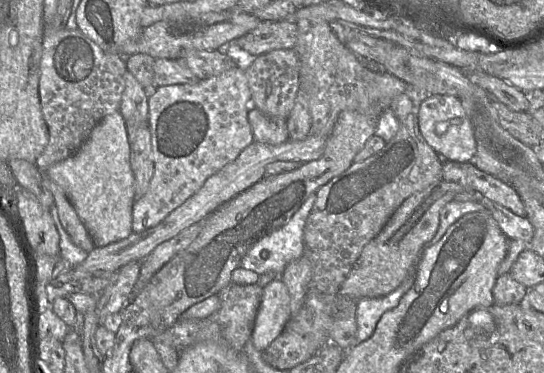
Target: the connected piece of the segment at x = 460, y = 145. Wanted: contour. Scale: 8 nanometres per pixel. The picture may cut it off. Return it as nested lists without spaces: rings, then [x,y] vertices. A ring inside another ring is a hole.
[[[428,95],[421,103],[418,114],[419,130],[426,143],[443,160],[470,162],[476,153],[473,129],[458,97]]]

